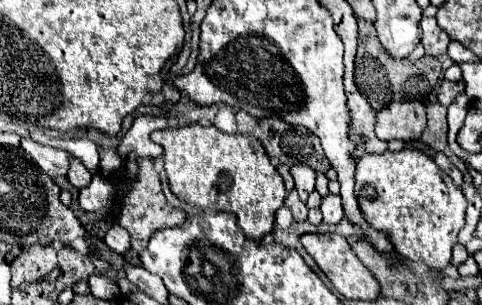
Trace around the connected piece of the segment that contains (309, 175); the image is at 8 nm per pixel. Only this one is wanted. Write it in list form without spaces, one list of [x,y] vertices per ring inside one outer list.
[[[295,165],[295,167],[291,167],[291,175],[295,179],[295,189],[297,189],[301,201],[307,201],[309,193],[315,191],[315,179],[317,179],[315,171],[309,169],[307,165]]]

